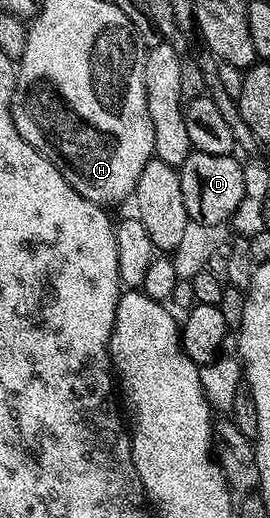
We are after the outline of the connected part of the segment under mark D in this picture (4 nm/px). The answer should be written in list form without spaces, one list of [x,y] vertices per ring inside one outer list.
[[[192,149],[185,164],[178,167],[181,180],[181,195],[184,200],[181,209],[195,222],[203,226],[219,226],[222,222],[230,223],[237,212],[238,205],[245,196],[244,163],[238,162],[230,153],[225,155],[209,155]]]

